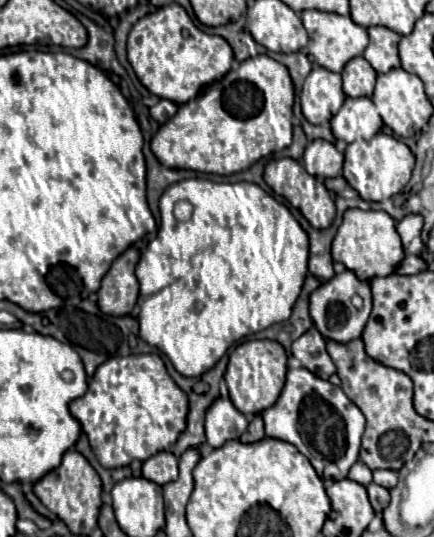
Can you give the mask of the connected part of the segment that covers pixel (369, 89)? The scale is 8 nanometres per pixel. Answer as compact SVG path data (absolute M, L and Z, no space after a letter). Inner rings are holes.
M356 56L354 60L350 60L342 70L342 78L344 78L346 96L352 96L352 98L372 96L376 72L364 56Z

